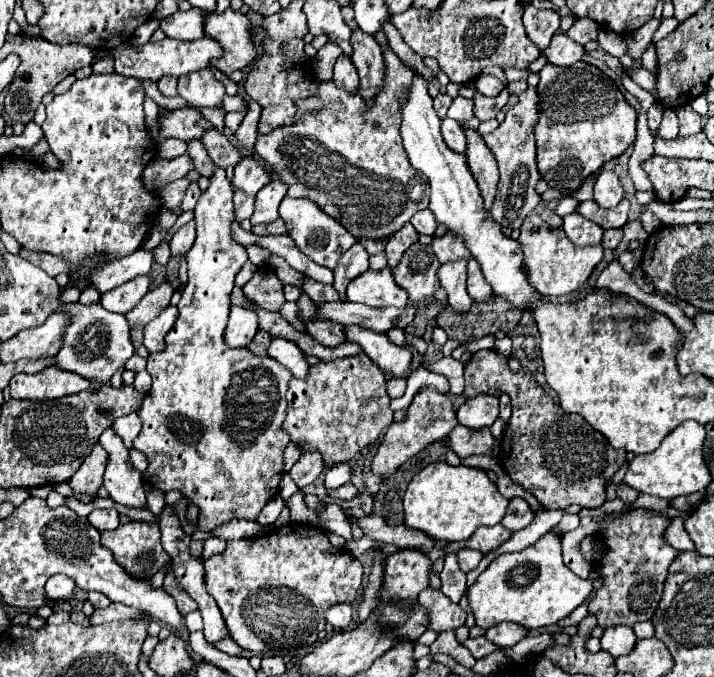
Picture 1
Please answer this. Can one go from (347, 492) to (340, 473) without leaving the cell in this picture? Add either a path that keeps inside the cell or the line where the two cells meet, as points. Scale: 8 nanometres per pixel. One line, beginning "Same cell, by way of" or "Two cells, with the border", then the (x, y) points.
Two cells, with the border (327, 491), (334, 491), (334, 489), (338, 489), (338, 487), (341, 487), (347, 482), (350, 482)

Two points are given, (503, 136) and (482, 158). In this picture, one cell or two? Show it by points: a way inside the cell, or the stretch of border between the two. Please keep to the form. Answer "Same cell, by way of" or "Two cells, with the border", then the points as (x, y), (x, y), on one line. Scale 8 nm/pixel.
Two cells, with the border (482, 136), (484, 143), (488, 146), (488, 149), (492, 150), (493, 156), (496, 158), (497, 170), (499, 172), (496, 198), (490, 212)

